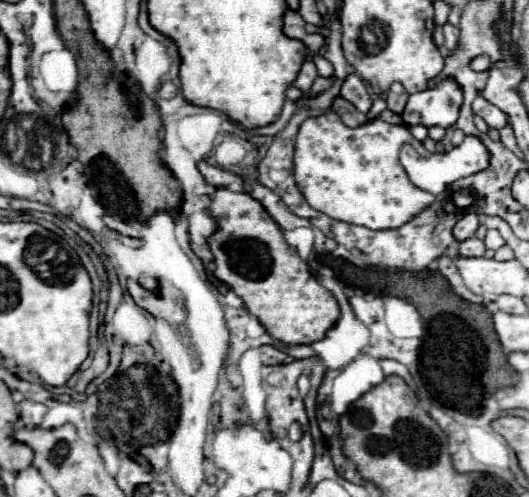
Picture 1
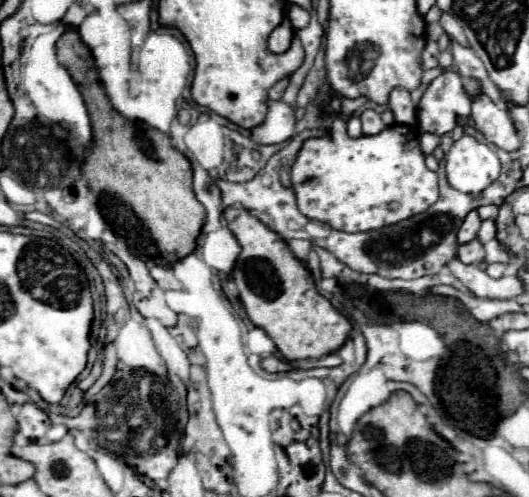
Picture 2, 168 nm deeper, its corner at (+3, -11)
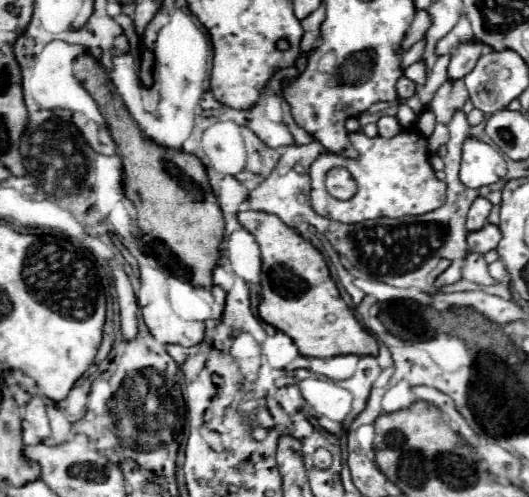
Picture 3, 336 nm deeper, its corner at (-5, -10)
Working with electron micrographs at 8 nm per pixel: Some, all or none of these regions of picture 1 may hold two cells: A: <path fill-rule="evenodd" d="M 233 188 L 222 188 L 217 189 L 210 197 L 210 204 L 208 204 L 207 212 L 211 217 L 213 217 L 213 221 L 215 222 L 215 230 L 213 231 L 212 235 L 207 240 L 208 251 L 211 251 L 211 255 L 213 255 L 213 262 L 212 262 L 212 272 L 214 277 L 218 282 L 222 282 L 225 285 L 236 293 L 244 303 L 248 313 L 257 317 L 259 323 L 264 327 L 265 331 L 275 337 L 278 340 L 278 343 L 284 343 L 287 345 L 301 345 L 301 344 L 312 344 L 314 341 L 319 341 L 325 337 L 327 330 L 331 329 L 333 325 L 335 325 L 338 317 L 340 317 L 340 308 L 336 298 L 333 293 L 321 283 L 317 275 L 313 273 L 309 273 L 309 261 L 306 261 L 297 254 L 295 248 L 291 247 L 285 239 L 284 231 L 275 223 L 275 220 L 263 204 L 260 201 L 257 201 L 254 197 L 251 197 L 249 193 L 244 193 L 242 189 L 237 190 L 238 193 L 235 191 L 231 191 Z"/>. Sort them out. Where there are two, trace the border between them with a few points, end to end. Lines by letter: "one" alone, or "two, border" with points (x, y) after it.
A: one

